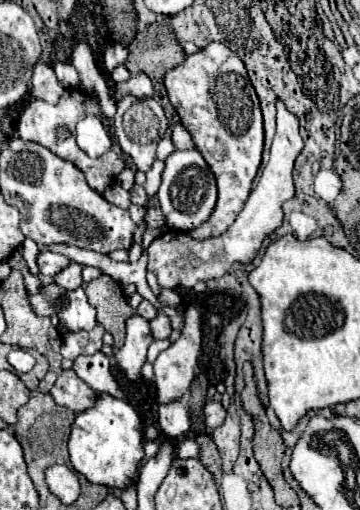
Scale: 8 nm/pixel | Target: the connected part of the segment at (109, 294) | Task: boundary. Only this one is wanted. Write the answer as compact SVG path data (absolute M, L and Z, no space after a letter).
M100 276L86 286L86 296L96 308L98 324L114 336L114 348L120 348L126 336L126 320L136 314L136 310L126 302L122 286L110 276Z

